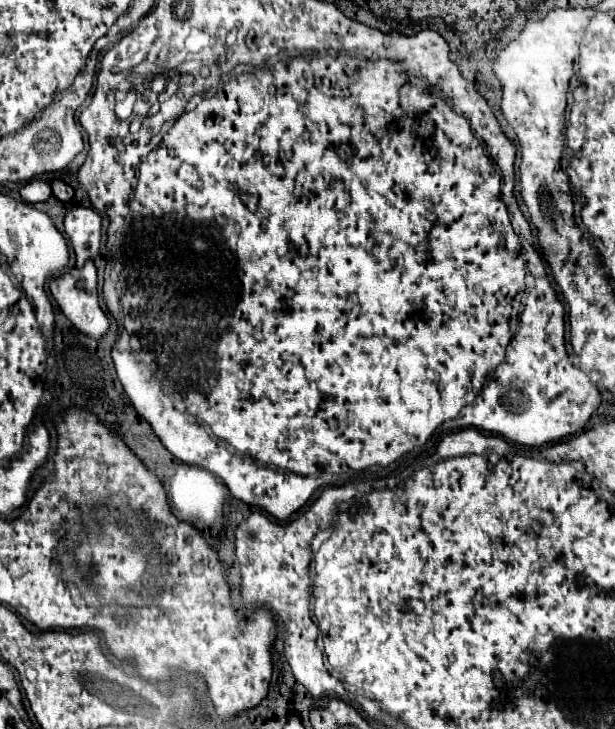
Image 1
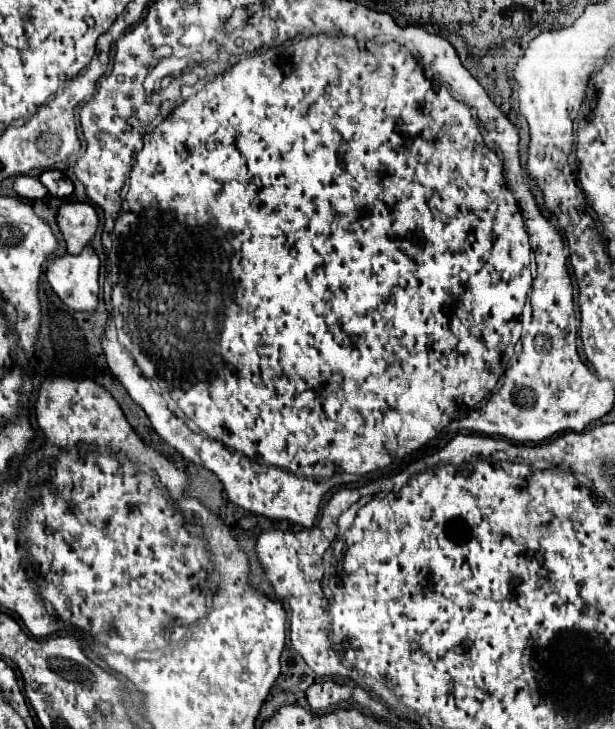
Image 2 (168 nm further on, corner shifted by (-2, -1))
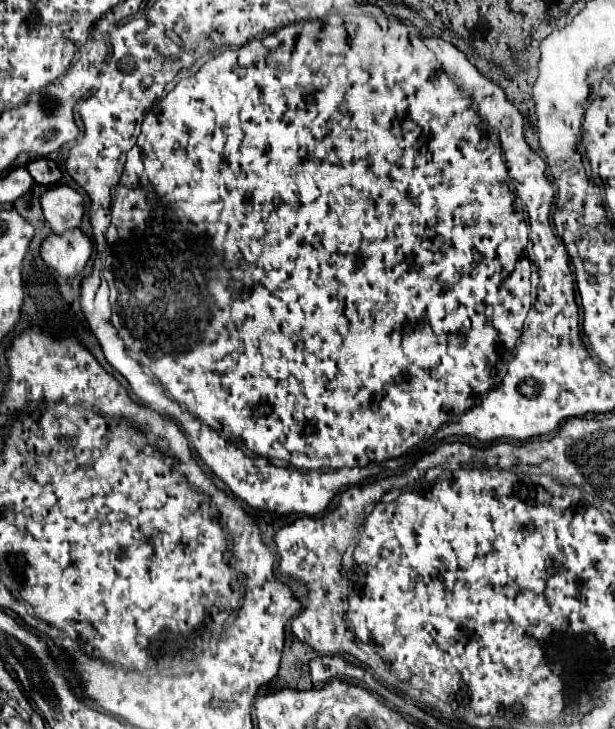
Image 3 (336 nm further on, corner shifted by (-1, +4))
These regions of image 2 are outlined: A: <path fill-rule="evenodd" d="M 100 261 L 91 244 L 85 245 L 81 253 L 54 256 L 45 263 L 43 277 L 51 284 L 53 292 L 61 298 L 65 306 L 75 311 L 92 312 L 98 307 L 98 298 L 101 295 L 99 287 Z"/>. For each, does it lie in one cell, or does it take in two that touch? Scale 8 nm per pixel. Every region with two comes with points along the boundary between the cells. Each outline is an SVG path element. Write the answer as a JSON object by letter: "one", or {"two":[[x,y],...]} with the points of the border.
{"A":"one"}

